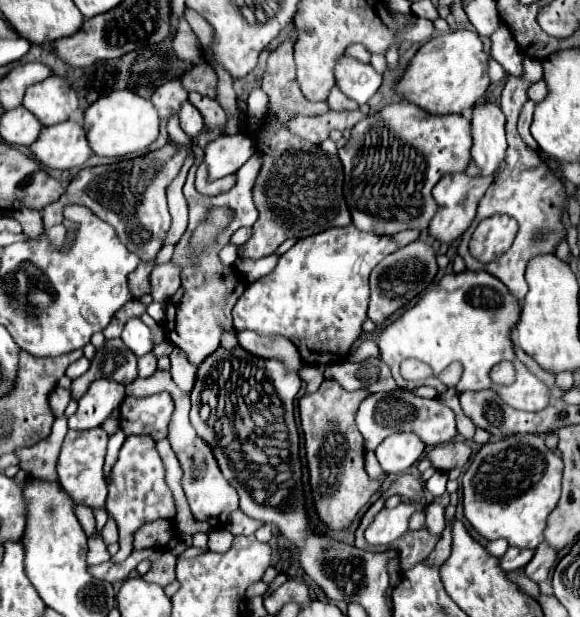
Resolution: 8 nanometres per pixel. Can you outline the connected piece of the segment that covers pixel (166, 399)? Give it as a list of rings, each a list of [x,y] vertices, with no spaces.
[[[169,392],[143,398],[127,396],[119,412],[125,434],[147,434],[157,442],[167,436],[167,426],[175,412],[175,404]]]

